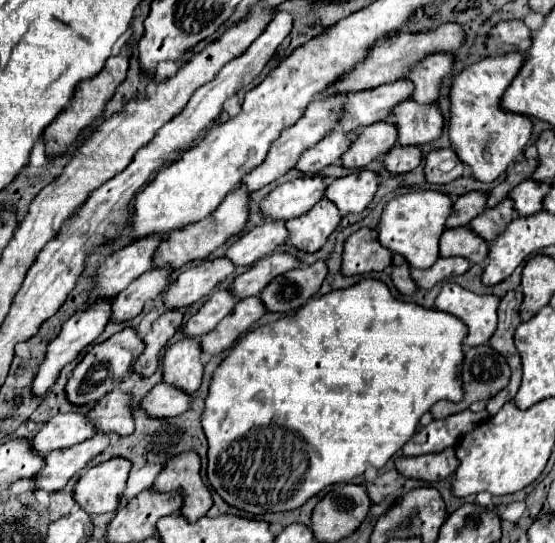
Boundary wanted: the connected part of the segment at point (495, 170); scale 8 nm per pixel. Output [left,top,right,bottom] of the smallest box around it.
[449,51,533,181]

